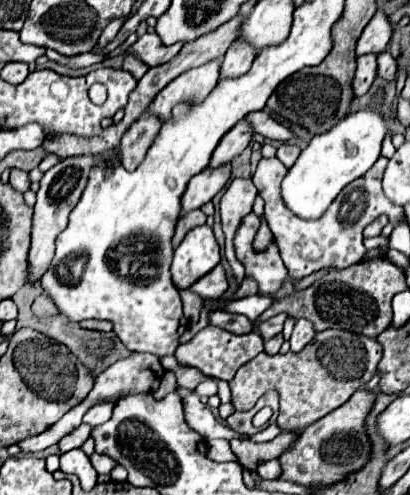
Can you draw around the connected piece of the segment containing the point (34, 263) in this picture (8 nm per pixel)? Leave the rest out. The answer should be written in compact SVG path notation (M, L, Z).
M74 156L60 160L54 168L50 168L38 190L38 200L34 204L34 220L32 220L32 244L28 252L28 278L26 282L34 284L38 282L44 272L50 268L52 256L54 256L54 240L56 236L66 228L68 216L74 210L74 204L78 204L78 196L82 194L82 188L86 188L86 180L90 174L90 168L96 162L102 162L104 156Z

